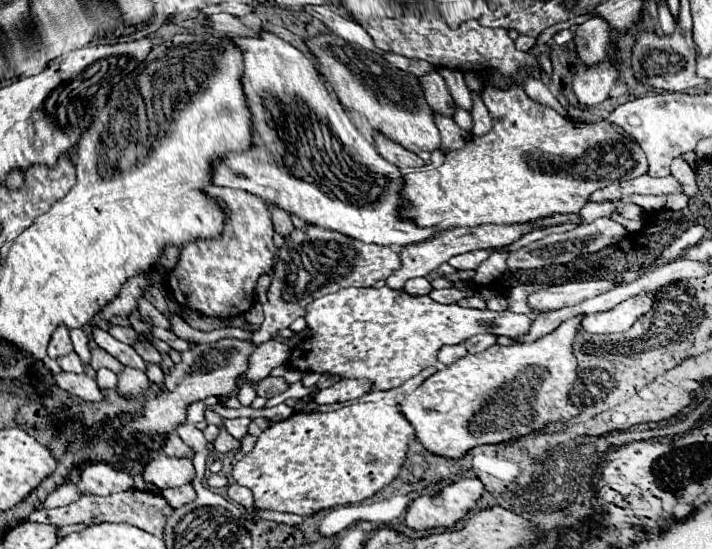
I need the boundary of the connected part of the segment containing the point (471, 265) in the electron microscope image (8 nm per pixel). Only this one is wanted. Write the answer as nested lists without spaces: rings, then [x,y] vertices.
[[[473,250],[473,252],[465,252],[465,254],[459,254],[459,256],[451,258],[449,264],[457,270],[475,270],[489,256],[491,256],[489,250]]]

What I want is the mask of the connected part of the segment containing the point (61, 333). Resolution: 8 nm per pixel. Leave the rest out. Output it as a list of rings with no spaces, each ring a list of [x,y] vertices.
[[[59,326],[55,330],[55,334],[51,336],[51,342],[49,342],[49,358],[57,360],[61,356],[67,356],[69,352],[73,352],[73,344],[71,344],[71,338],[69,338],[69,330],[65,326]]]

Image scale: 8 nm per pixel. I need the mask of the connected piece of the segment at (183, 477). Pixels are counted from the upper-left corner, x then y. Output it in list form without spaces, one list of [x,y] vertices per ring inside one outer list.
[[[155,456],[145,464],[143,478],[157,490],[179,488],[183,484],[191,484],[191,480],[195,478],[195,468],[189,458]]]

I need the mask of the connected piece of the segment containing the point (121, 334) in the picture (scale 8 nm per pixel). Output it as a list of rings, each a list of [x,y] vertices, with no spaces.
[[[111,326],[109,334],[125,344],[135,344],[137,342],[137,332],[133,328],[123,328],[123,326]]]

